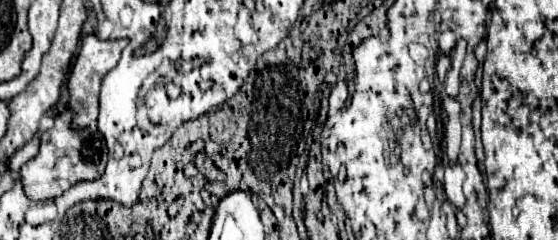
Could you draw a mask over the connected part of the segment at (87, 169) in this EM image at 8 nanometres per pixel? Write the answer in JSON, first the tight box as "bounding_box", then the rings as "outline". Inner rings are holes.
{"bounding_box":[20,111,108,201],"outline":[[[64,111],[54,119],[54,127],[44,131],[40,135],[40,151],[36,157],[32,157],[28,163],[24,163],[20,171],[20,179],[24,183],[24,191],[34,201],[46,201],[60,197],[66,189],[80,181],[94,181],[98,179],[106,169],[108,159],[108,147],[104,141],[104,135],[98,131],[92,131],[88,127],[84,129],[72,129],[70,127],[72,111]]]}

